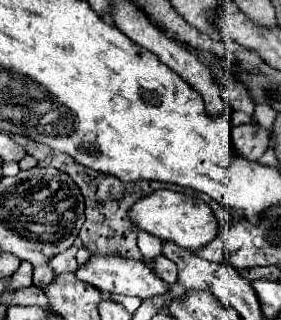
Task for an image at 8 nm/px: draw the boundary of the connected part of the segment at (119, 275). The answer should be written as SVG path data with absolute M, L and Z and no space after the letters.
M94 254L84 266L80 266L76 270L76 276L82 282L86 282L86 284L96 286L100 292L138 296L140 300L150 300L154 296L160 296L160 294L168 292L166 282L160 280L144 262L126 260L126 258L120 258L120 256L100 256L100 254Z

